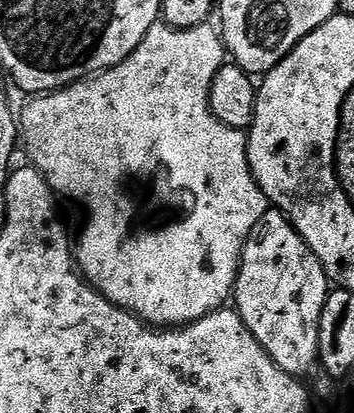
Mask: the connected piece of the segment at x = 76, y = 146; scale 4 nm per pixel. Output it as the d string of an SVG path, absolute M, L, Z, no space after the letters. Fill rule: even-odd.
M157 22L146 32L145 38L140 42L137 50L115 67L108 68L102 73L88 77L76 84L67 85L55 93L41 94L32 97L20 110L19 134L22 151L25 150L29 158L28 163L42 173L49 182L56 195L67 197L87 209L89 221L75 246L75 260L83 278L96 292L99 292L107 301L127 312L134 313L144 323L164 327L182 327L191 324L191 290L186 292L186 277L190 260L191 244L191 218L197 214L197 210L203 204L203 198L225 194L225 178L239 178L241 174L241 162L248 164L247 138L242 129L225 126L212 114L211 88L213 78L219 73L226 63L226 48L222 37L210 27L202 24L187 29L176 29L163 22ZM141 176L147 176L147 182L139 180ZM147 212L147 222L141 222L141 214Z

